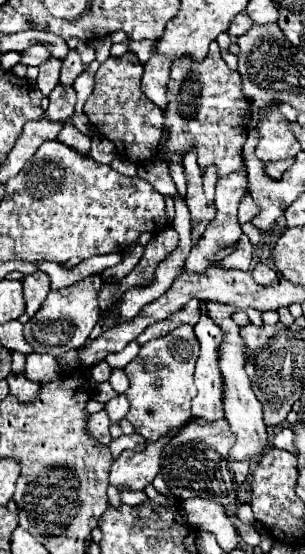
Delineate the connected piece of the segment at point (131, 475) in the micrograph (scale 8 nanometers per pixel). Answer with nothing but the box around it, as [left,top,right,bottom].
[110,428,178,490]

